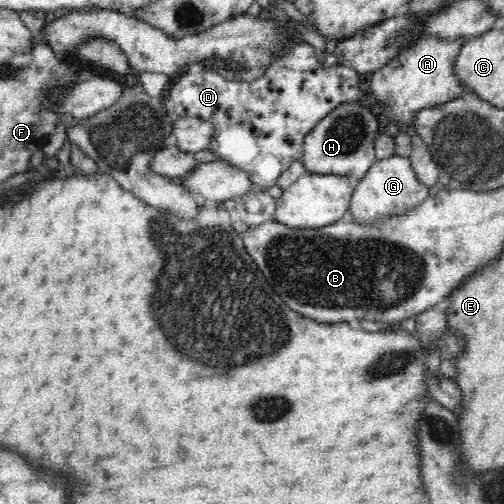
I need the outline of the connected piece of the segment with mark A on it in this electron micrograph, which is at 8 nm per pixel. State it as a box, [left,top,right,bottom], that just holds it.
[371,36,466,157]

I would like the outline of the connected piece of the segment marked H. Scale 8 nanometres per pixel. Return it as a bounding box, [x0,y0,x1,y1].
[303,104,379,182]

